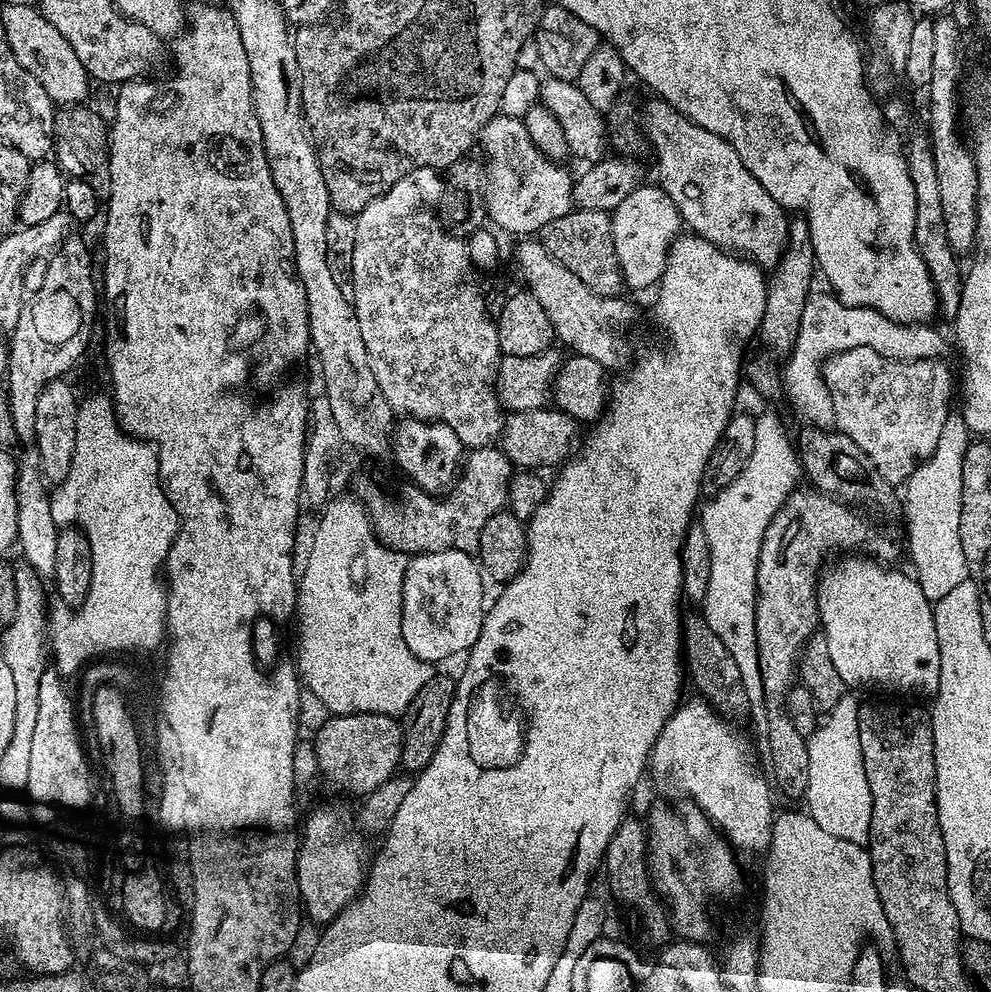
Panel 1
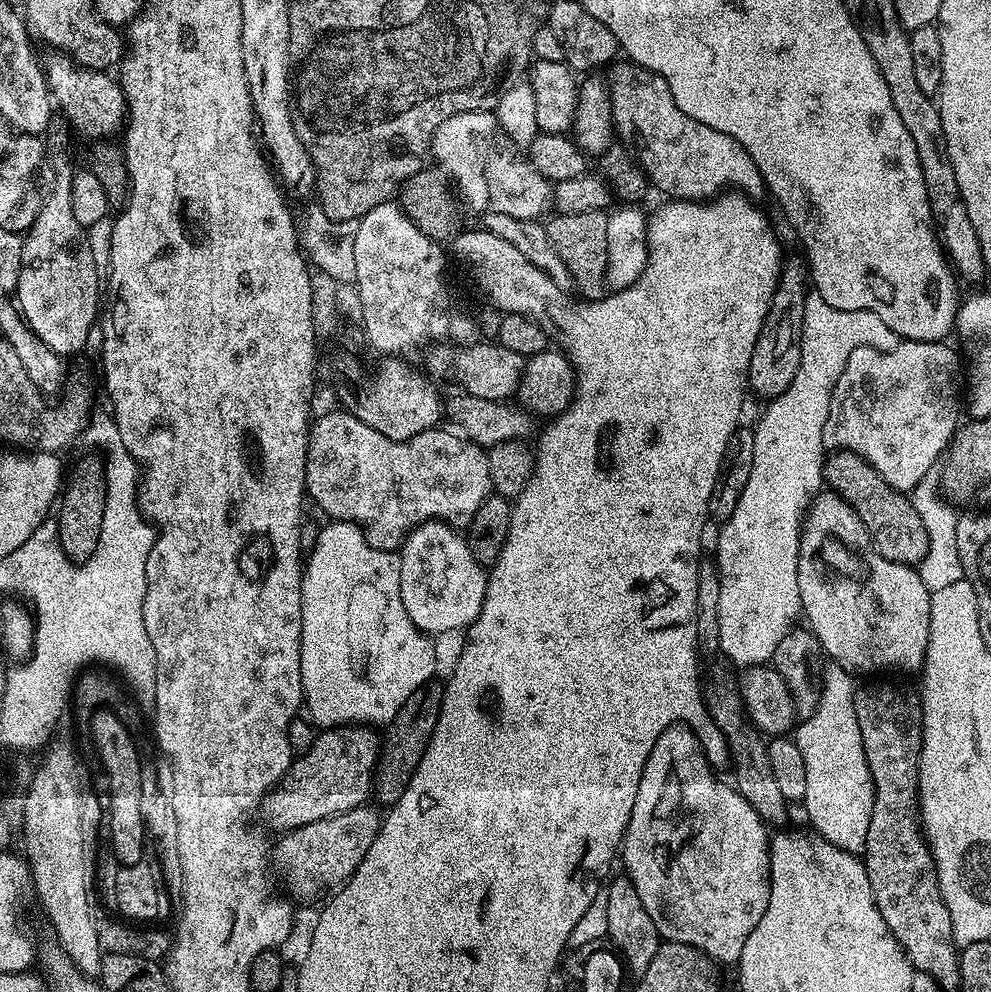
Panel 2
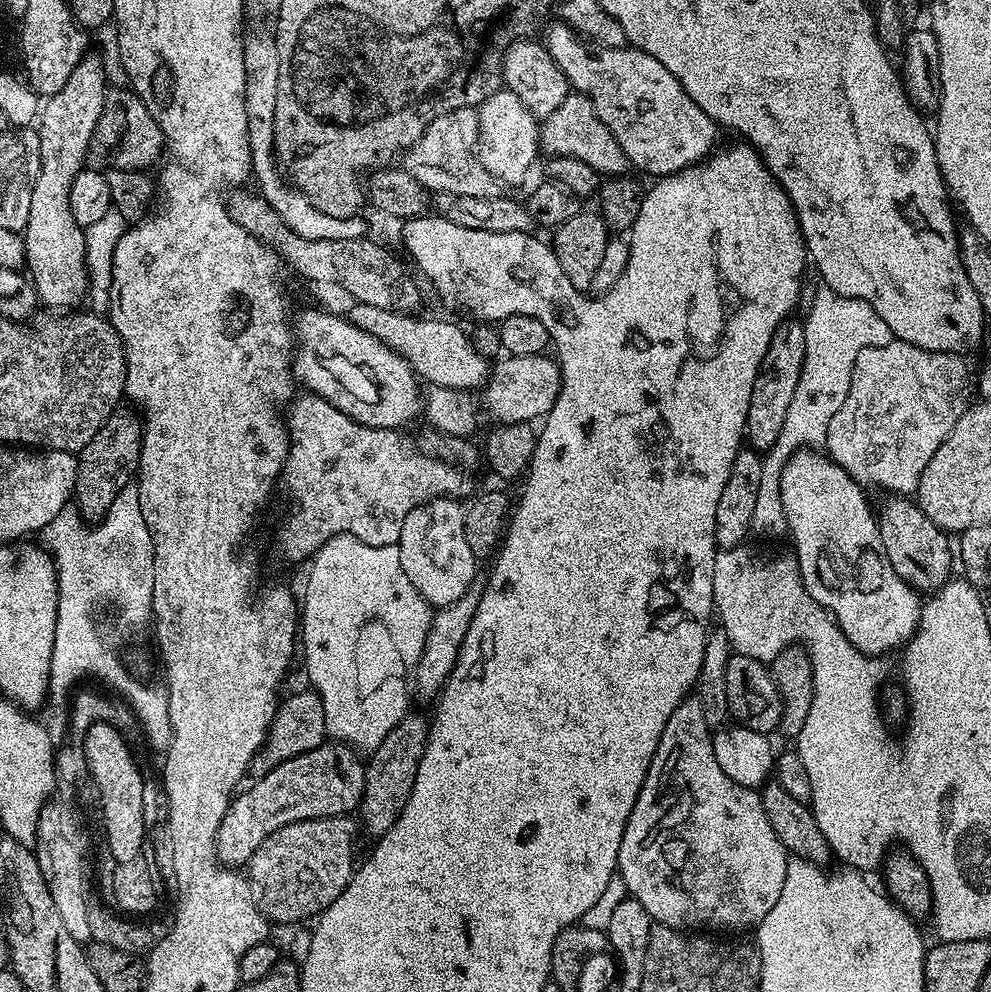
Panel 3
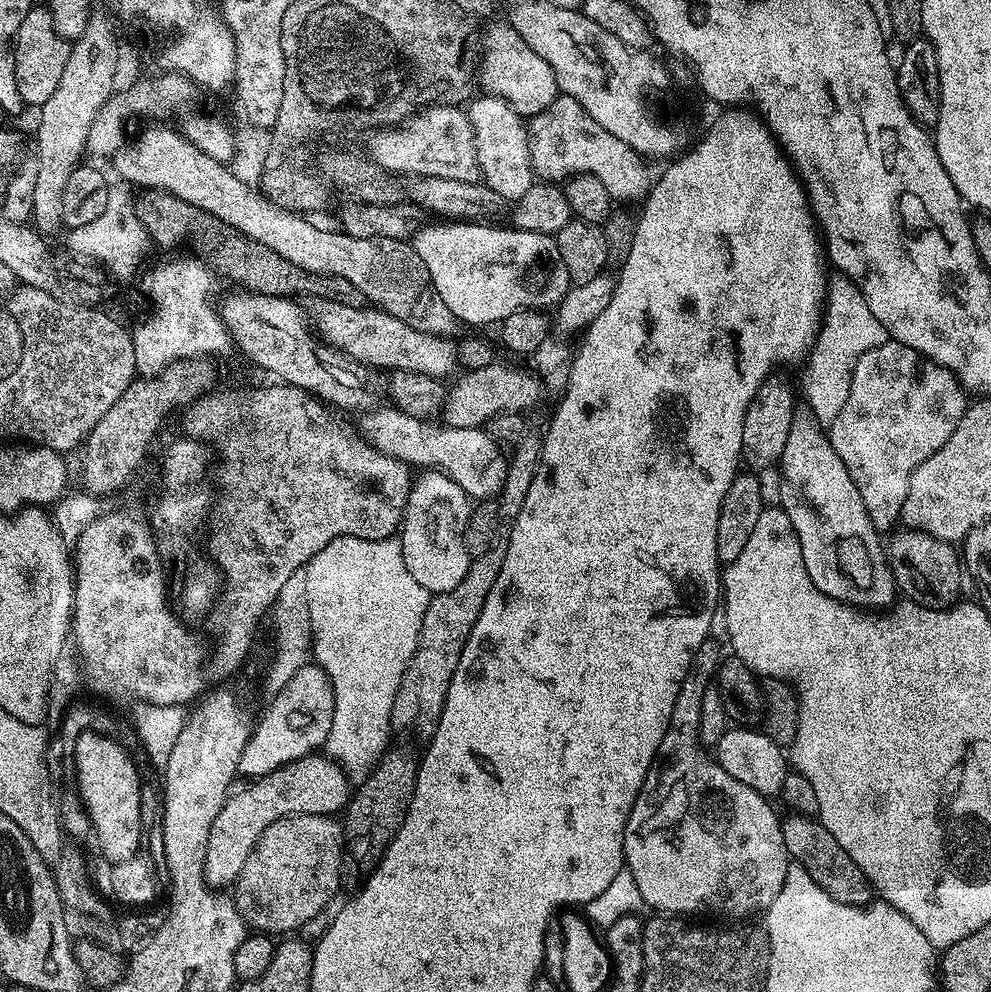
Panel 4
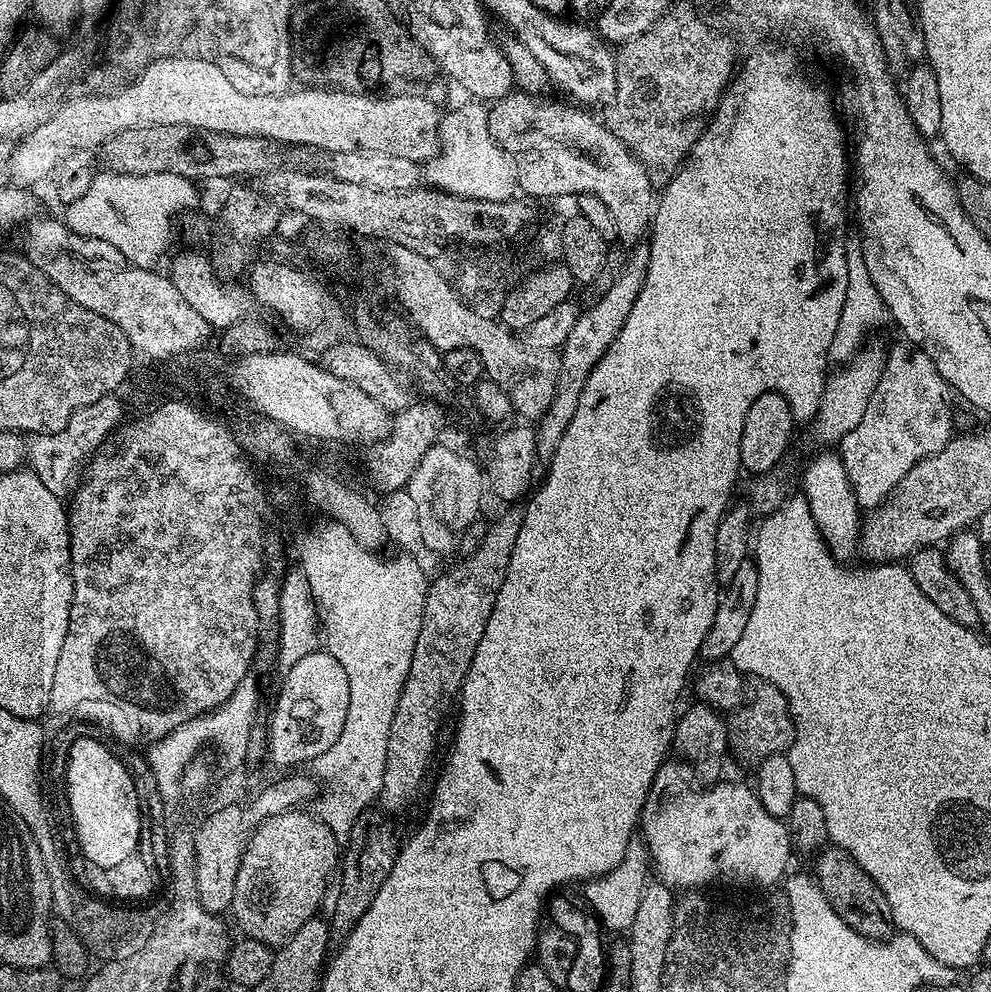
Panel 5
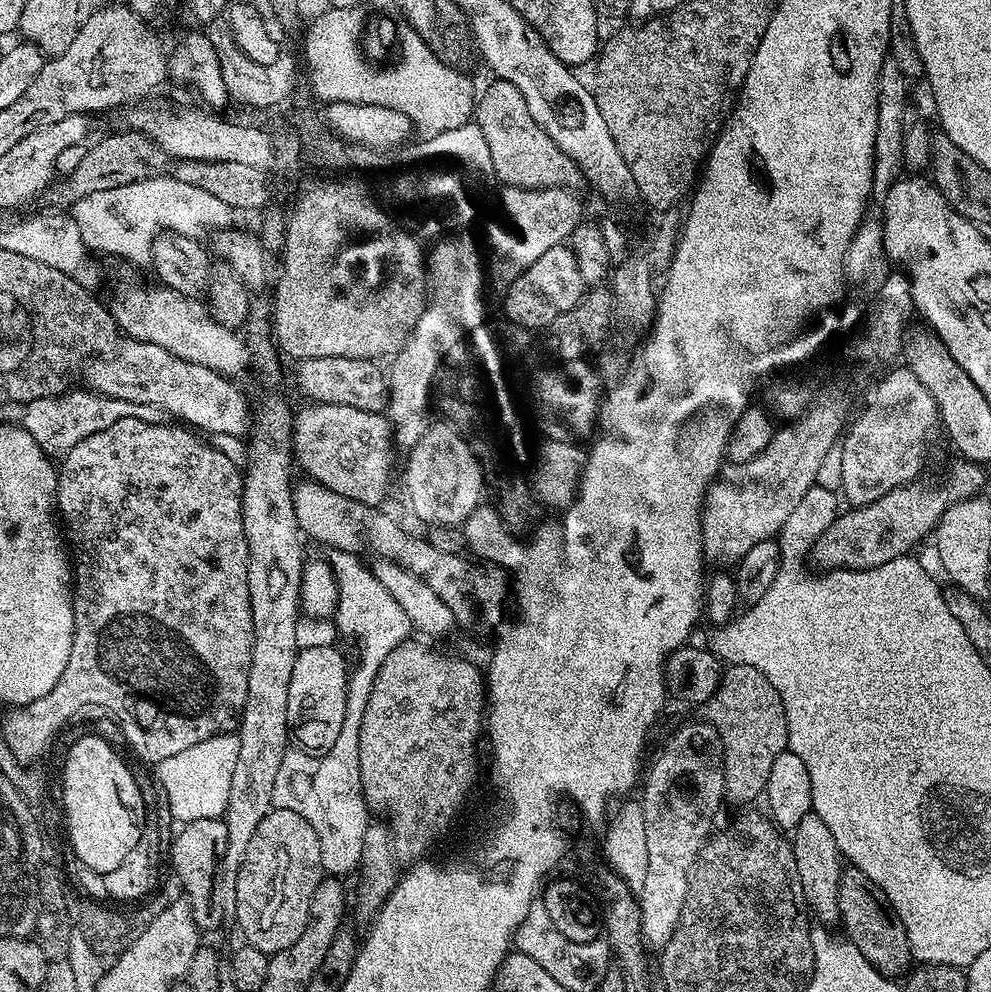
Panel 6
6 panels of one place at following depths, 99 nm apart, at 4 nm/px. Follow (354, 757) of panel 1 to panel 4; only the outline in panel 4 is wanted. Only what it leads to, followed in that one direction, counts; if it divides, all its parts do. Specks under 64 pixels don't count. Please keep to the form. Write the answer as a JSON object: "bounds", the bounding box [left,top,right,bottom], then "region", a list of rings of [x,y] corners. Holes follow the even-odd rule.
{"bounds":[204,754,350,890],"region":[[[324,754],[303,756],[294,762],[283,764],[270,774],[253,779],[249,784],[252,784],[249,788],[244,788],[241,792],[233,791],[229,795],[222,810],[218,810],[218,818],[214,818],[210,826],[204,880],[213,890],[224,890],[227,884],[228,887],[235,885],[236,879],[242,874],[242,866],[246,866],[246,858],[250,858],[258,838],[262,838],[270,822],[300,814],[340,814],[350,799],[348,776],[335,760]]]}

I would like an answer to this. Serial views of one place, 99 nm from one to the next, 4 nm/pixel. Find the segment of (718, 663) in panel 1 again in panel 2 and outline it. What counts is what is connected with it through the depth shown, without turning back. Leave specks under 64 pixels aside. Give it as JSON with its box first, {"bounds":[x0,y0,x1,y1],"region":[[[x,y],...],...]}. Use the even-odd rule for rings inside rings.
{"bounds":[702,664,790,826],"region":[[[712,664],[705,676],[703,673],[702,704],[728,742],[731,759],[734,761],[734,767],[736,766],[736,791],[742,794],[742,798],[746,798],[746,802],[750,802],[750,806],[754,806],[754,810],[758,810],[765,824],[775,826],[787,818],[790,802],[782,794],[782,789],[778,787],[778,781],[774,778],[765,737],[759,728],[752,725],[752,719],[749,718],[746,706],[742,702],[737,673],[731,667],[728,668]]]}

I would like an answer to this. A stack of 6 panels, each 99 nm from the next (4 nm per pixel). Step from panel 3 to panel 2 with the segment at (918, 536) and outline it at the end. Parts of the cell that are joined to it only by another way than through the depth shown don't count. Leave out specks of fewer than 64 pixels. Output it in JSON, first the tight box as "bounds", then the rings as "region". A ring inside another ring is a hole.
{"bounds":[824,450,927,566],"region":[[[839,450],[833,451],[824,461],[824,484],[831,491],[839,492],[840,497],[848,501],[849,506],[862,518],[862,522],[869,534],[872,535],[876,547],[880,549],[887,560],[909,566],[920,564],[927,554],[927,532],[922,518],[919,517],[917,510],[912,505],[909,493],[899,492],[894,486],[890,486],[890,482],[886,482],[886,478],[882,478],[878,474],[878,470],[874,470],[874,466],[870,466],[870,462],[866,462],[858,454]]]}

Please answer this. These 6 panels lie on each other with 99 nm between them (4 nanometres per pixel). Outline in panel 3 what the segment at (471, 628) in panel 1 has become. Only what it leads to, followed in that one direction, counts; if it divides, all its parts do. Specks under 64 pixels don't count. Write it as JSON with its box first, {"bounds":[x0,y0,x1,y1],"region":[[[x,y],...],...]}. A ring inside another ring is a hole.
{"bounds":[400,496,478,609],"region":[[[437,496],[412,508],[402,522],[400,535],[400,561],[406,578],[410,578],[416,592],[433,609],[440,609],[457,602],[473,587],[478,558],[466,542],[464,508],[455,499]]]}

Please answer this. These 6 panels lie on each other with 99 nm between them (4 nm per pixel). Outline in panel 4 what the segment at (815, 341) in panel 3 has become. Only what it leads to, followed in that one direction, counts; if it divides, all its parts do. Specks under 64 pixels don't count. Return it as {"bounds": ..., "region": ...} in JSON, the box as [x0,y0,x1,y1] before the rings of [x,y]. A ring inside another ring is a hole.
{"bounds":[803,278,890,426],"region":[[[847,278],[840,283],[838,294],[832,292],[826,298],[825,317],[820,333],[816,336],[816,345],[808,353],[803,365],[803,401],[825,426],[838,418],[838,410],[842,410],[842,406],[846,406],[846,398],[850,398],[850,382],[854,378],[854,366],[858,366],[858,358],[862,358],[866,350],[874,350],[874,346],[882,346],[890,339],[882,322],[871,314],[860,288]]]}

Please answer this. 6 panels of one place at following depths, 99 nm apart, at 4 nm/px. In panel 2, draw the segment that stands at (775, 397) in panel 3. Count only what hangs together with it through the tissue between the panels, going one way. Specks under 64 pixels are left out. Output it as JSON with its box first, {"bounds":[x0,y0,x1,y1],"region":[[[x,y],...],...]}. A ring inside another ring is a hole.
{"bounds":[748,255,810,398],"region":[[[789,255],[781,265],[779,281],[776,283],[770,310],[764,319],[762,330],[751,355],[748,367],[749,389],[771,398],[781,396],[794,382],[801,362],[801,334],[808,293],[810,272],[807,261],[801,256]]]}

